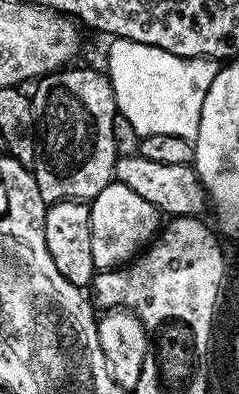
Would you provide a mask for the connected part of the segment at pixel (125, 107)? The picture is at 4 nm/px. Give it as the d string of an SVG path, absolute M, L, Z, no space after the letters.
M113 38L108 43L107 75L115 94L117 111L131 122L137 135L142 137L151 134L176 134L178 138L196 141L199 118L203 110L203 98L207 98L207 90L211 90L211 82L215 82L215 74L219 67L218 61L208 58L188 60L171 54L167 50L159 50L159 46L147 46L143 42L134 40Z

